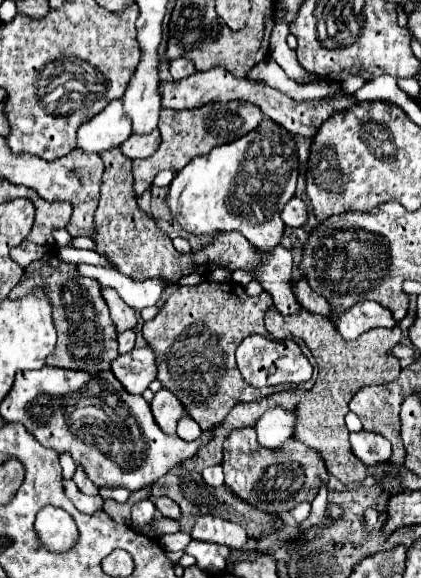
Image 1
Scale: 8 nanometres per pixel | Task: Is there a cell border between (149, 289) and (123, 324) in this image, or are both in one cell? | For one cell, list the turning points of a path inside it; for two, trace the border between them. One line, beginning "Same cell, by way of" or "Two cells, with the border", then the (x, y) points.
Two cells, with the border (102, 287), (114, 288), (119, 293), (119, 296), (121, 296), (121, 298), (129, 306), (131, 306), (131, 308), (134, 308), (136, 310)

